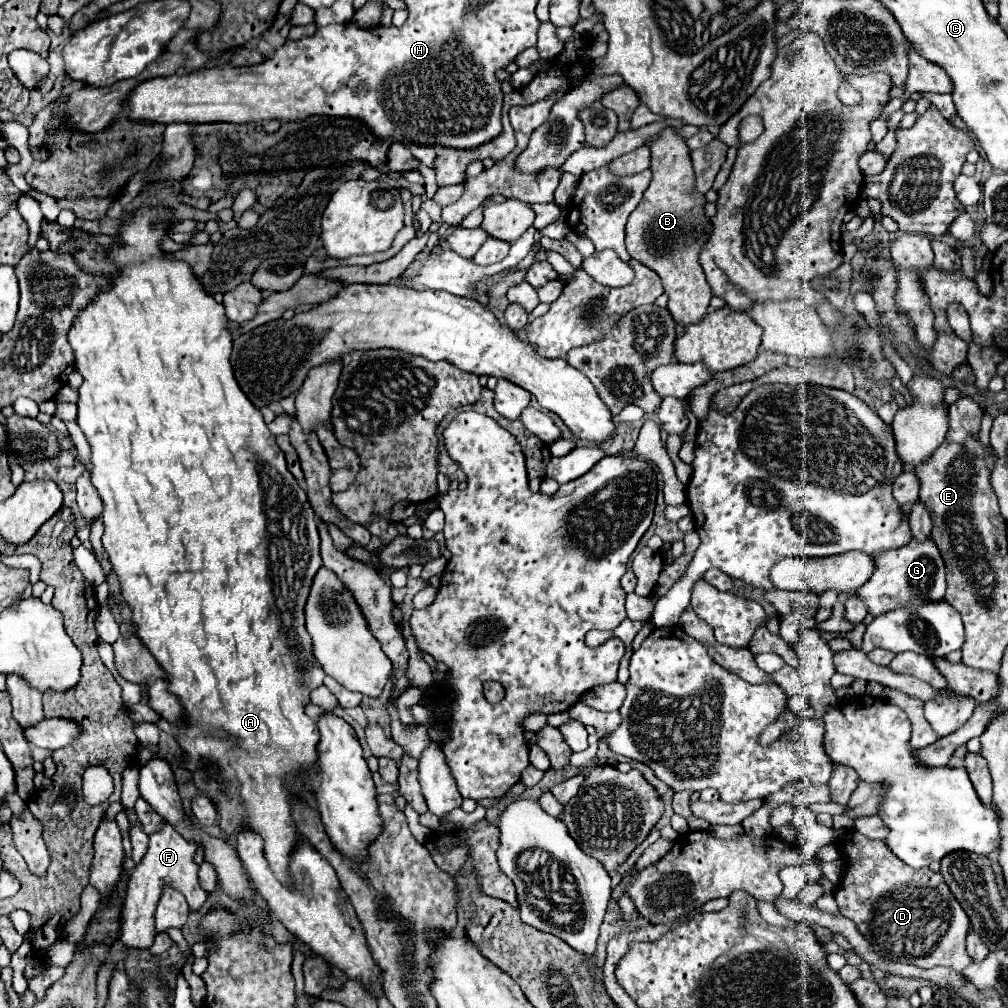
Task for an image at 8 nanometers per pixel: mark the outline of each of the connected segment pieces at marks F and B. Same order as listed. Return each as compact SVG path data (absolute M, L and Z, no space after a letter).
M162 822L158 832L150 834L148 850L144 858L128 872L128 884L126 884L126 894L122 900L120 908L120 930L118 930L118 942L126 948L138 948L138 950L148 950L154 942L156 928L154 928L154 912L156 904L160 898L160 888L170 884L178 892L186 896L186 901L190 910L200 910L202 904L206 902L208 894L204 894L200 882L198 882L198 864L194 862L196 846L192 840L186 840L170 822Z
M666 126L650 144L650 170L652 182L642 196L638 208L630 214L626 224L626 248L630 256L648 264L652 256L654 268L662 278L664 292L668 294L668 310L678 324L698 324L708 312L712 290L706 284L698 256L710 238L712 222L704 212L706 198L694 188L694 170L686 140Z

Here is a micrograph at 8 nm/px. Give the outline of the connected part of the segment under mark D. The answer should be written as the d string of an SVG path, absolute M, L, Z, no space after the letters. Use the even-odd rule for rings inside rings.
M855 830L848 831L846 839L839 845L843 855L848 856L849 864L844 864L847 871L844 871L840 888L834 892L834 900L840 914L850 918L872 946L878 946L874 952L886 960L902 960L904 964L914 964L918 968L950 966L954 970L964 970L972 962L966 954L970 920L958 900L954 900L950 888L946 888L940 872L932 872L930 868L914 870L908 864L902 864L902 860L898 860L898 856L886 848L884 841L867 839ZM852 876L866 876L866 882L852 882Z

